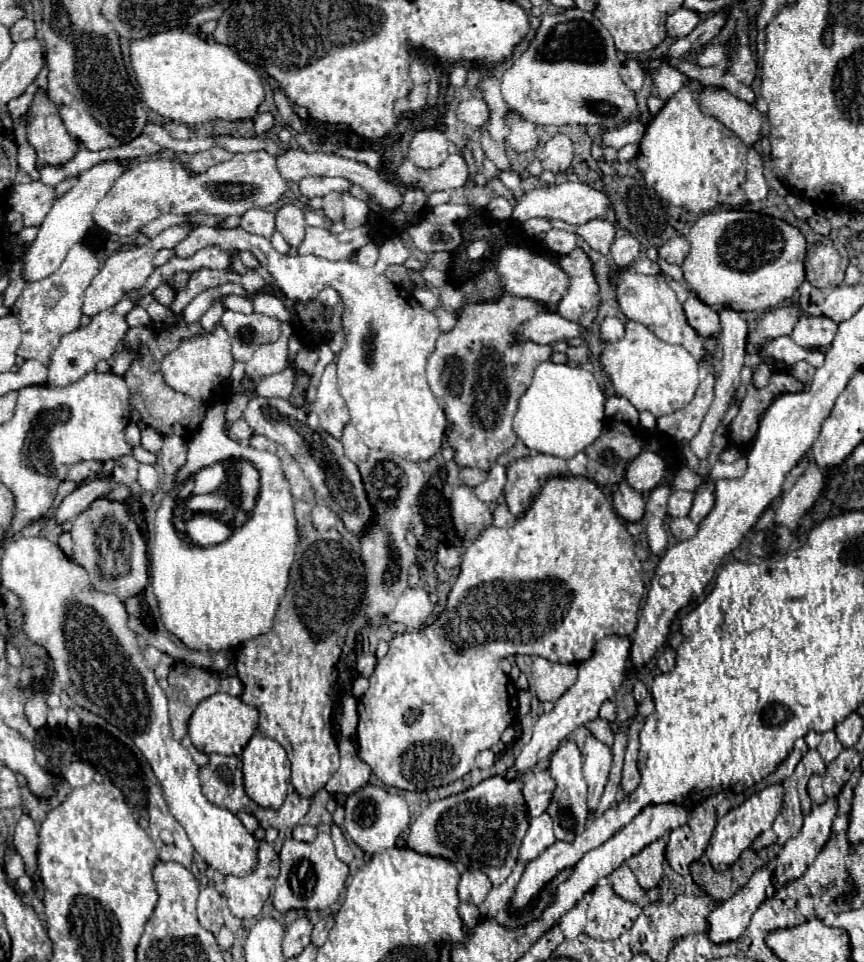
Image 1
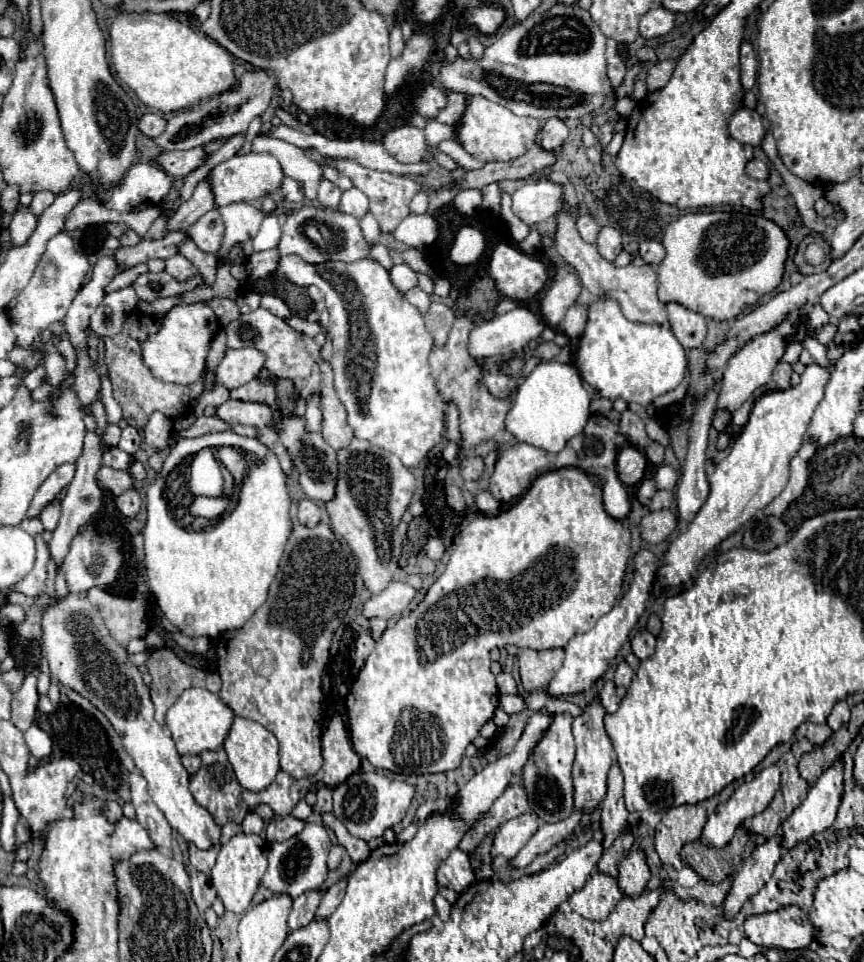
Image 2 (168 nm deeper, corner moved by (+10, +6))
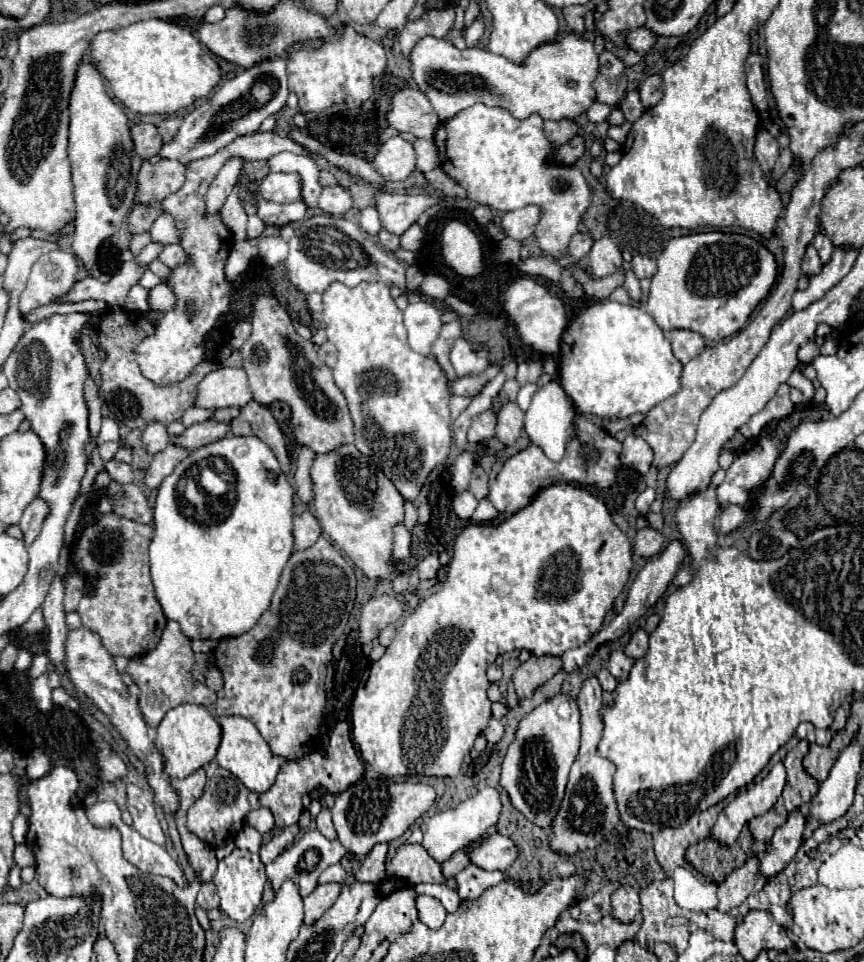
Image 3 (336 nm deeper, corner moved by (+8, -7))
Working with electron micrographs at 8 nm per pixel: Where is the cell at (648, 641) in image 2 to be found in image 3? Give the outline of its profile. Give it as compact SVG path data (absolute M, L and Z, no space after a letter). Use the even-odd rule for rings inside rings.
M636 629L628 641L628 645L624 647L624 653L632 659L638 659L646 653L648 649L648 633L644 629Z

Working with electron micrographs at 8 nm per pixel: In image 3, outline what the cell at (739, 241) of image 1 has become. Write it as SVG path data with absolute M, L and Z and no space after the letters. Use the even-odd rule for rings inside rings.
M712 231L712 233L694 233L694 235L670 239L666 249L658 257L658 269L656 275L652 277L652 285L644 309L662 331L688 329L716 343L726 337L732 337L744 327L754 307L768 295L770 287L774 285L776 269L778 267L774 255L762 243L746 235Z

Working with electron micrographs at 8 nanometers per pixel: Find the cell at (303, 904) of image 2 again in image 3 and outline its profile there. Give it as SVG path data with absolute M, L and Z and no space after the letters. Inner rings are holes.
M326 883L318 885L310 895L304 897L304 923L312 925L324 911L332 907L332 903L338 899L342 885L340 883Z

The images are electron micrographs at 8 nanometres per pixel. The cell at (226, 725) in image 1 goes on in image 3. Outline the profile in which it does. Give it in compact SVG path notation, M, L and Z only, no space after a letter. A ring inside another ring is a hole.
M180 705L180 707L170 709L164 715L164 719L160 721L156 733L158 735L156 735L154 747L164 757L164 773L168 777L176 777L176 779L184 779L192 771L210 763L216 755L216 749L218 749L220 737L222 737L218 721L202 705Z

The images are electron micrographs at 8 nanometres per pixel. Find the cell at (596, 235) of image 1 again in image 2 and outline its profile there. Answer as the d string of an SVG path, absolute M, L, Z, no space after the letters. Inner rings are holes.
M582 214L582 216L576 220L576 228L578 228L578 232L580 232L580 236L582 236L584 242L596 244L600 226L594 222L594 218L592 218L590 214Z

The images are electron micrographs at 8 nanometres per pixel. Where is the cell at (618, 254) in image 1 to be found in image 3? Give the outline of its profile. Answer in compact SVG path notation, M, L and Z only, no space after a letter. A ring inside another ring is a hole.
M602 237L602 239L594 241L594 245L588 253L588 261L590 261L590 271L598 279L608 277L622 267L620 249L608 237Z

